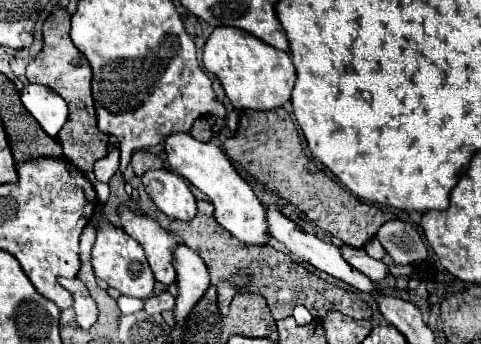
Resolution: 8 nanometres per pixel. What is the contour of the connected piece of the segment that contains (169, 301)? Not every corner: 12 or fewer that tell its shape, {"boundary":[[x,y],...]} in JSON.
{"boundary":[[169,291],[145,299],[149,315],[175,307],[175,297]]}

